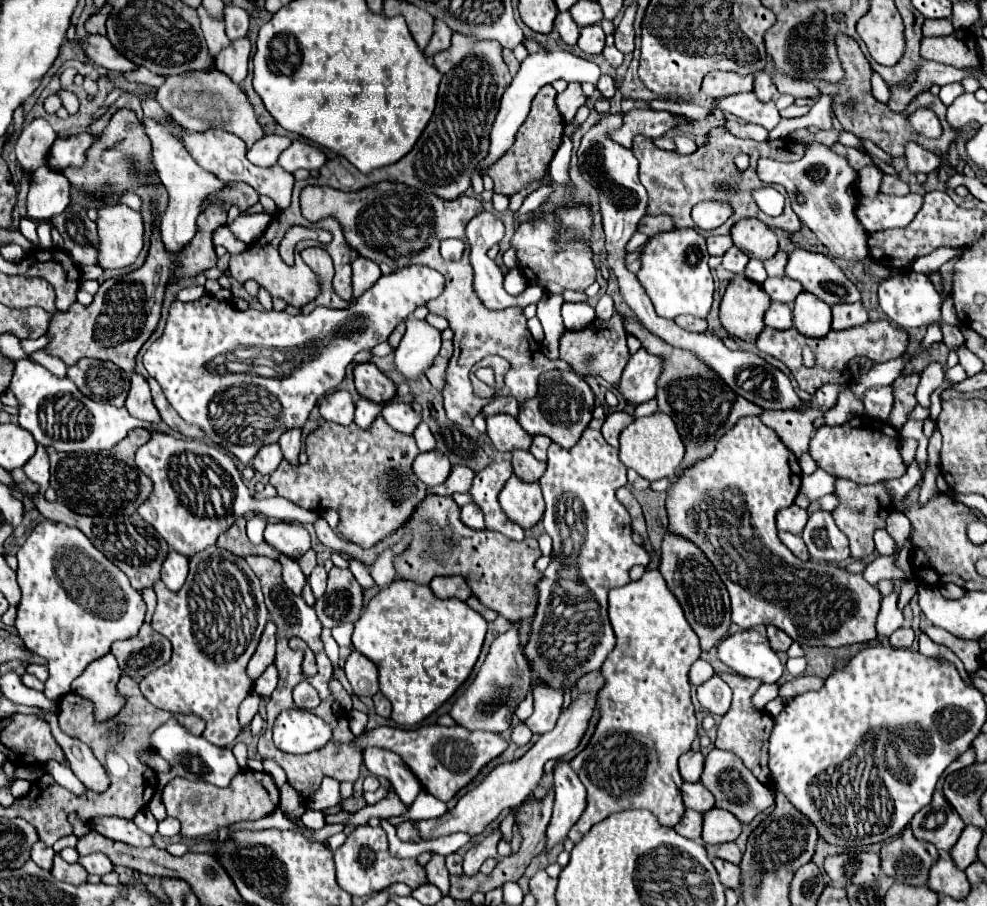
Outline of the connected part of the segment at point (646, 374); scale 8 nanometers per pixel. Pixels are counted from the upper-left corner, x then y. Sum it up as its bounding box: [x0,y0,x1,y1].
[610,347,662,405]

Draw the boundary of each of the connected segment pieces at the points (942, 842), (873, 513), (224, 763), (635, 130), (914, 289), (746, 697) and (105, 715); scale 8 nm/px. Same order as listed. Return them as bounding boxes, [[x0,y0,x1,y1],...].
[[910,787,964,851],[832,479,894,559],[150,719,240,789],[610,109,686,149],[878,271,964,349],[714,671,774,787],[72,653,126,721]]

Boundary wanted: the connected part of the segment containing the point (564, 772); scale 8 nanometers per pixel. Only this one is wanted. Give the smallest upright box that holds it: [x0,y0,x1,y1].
[546,759,586,849]

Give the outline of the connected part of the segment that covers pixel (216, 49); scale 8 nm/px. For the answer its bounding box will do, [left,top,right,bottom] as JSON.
[198,5,232,57]

